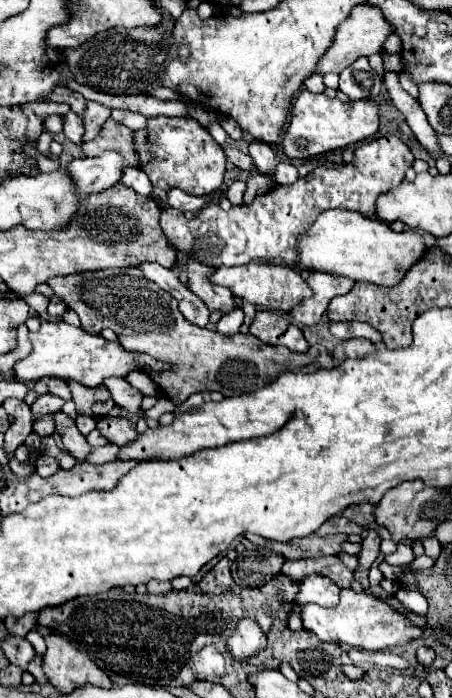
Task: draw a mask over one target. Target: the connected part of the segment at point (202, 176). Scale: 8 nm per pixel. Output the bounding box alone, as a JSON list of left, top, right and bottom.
[134,116,226,196]

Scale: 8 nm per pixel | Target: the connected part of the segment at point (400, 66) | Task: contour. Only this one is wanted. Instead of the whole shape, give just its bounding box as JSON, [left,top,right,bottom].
[382,52,404,74]

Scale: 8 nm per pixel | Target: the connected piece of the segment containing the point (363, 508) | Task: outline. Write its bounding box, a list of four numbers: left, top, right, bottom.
[342,504,376,526]

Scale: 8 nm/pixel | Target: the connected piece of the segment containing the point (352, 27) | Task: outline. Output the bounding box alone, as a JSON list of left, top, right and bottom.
[318,4,394,74]

